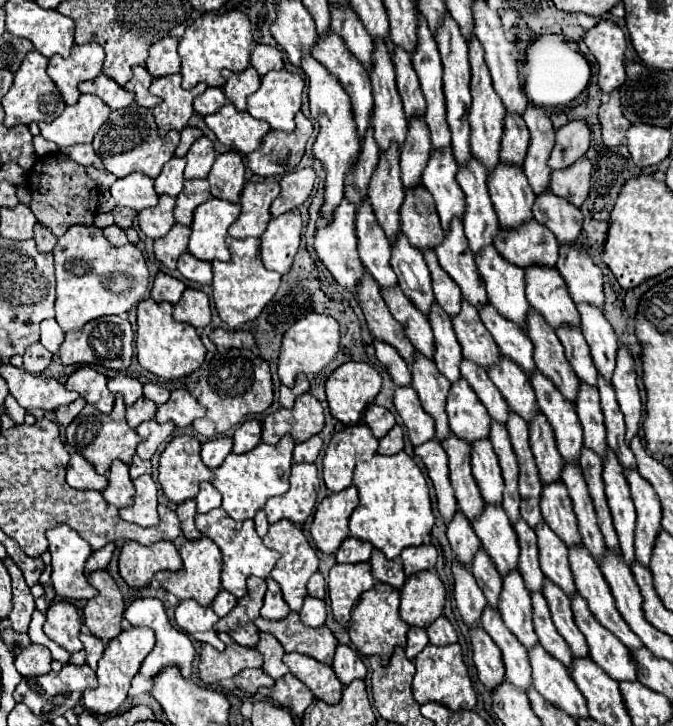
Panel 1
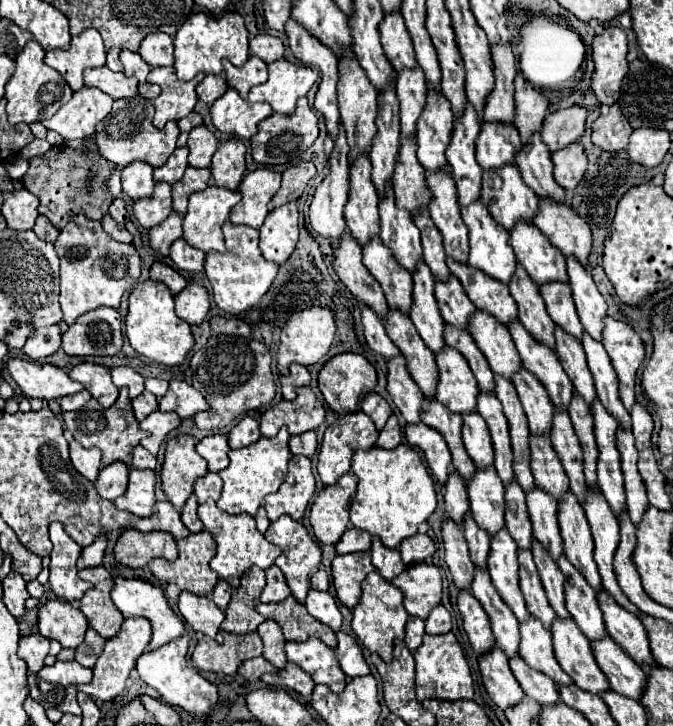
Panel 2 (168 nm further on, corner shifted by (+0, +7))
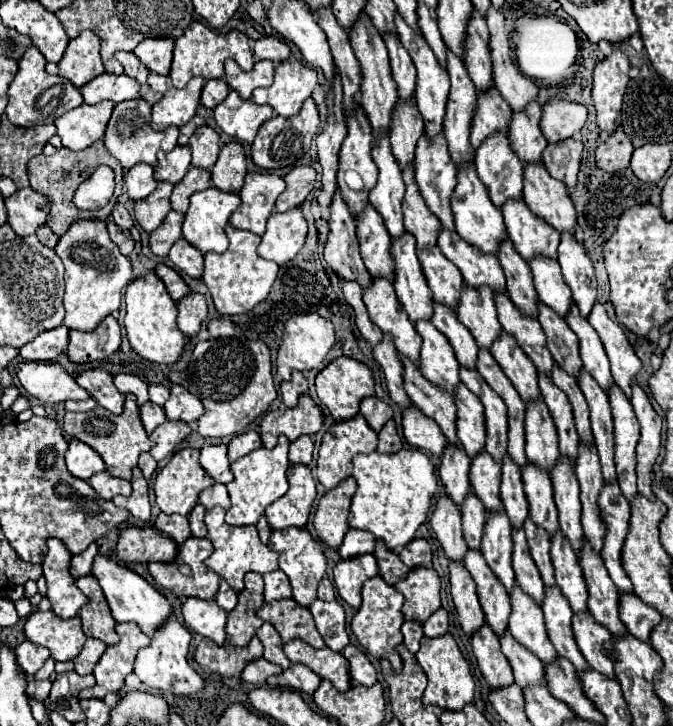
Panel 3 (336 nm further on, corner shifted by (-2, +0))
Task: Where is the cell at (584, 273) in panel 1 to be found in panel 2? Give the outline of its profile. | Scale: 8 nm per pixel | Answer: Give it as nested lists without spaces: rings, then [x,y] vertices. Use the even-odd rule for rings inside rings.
[[[540,202],[540,212],[534,224],[556,246],[564,258],[576,258],[582,266],[588,264],[592,250],[590,226],[568,206],[558,202]]]

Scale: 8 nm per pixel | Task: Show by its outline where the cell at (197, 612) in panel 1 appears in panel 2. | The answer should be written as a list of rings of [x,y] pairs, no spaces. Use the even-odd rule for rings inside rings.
[[[180,592],[178,608],[184,620],[204,636],[214,638],[216,642],[222,642],[220,624],[224,620],[224,612],[206,596],[196,596],[192,592]]]

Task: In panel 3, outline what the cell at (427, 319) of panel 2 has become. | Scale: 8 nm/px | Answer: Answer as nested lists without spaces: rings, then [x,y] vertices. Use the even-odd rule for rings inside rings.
[[[404,233],[392,241],[392,257],[396,259],[396,295],[406,309],[410,321],[432,317],[432,291],[428,289],[420,261],[416,257],[416,239]]]

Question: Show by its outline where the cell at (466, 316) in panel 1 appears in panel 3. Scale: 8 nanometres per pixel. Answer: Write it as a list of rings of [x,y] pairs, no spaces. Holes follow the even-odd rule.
[[[418,249],[418,259],[428,281],[428,287],[434,293],[434,299],[450,309],[456,309],[464,285],[456,265],[452,265],[440,253],[440,249],[428,249],[428,253],[424,253],[424,249]]]

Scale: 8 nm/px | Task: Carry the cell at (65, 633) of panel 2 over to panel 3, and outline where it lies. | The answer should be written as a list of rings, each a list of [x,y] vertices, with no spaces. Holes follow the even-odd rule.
[[[52,611],[30,613],[24,625],[24,635],[28,641],[50,649],[54,661],[72,661],[86,641],[78,617],[60,619]]]

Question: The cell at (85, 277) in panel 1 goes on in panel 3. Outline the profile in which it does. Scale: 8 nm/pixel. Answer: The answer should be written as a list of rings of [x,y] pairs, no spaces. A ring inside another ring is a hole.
[[[76,221],[68,233],[60,237],[54,251],[66,267],[64,325],[68,329],[90,331],[100,323],[100,319],[120,309],[122,291],[132,281],[132,265],[110,241],[104,221]]]

